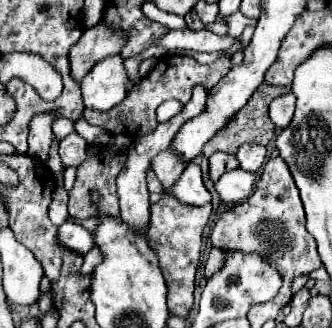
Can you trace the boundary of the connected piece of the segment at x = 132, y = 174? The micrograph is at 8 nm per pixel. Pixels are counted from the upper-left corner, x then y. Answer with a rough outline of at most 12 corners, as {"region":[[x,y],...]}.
{"region":[[206,91],[172,121],[134,139],[116,177],[120,217],[140,229],[150,221],[146,171],[178,127],[204,109]]}

